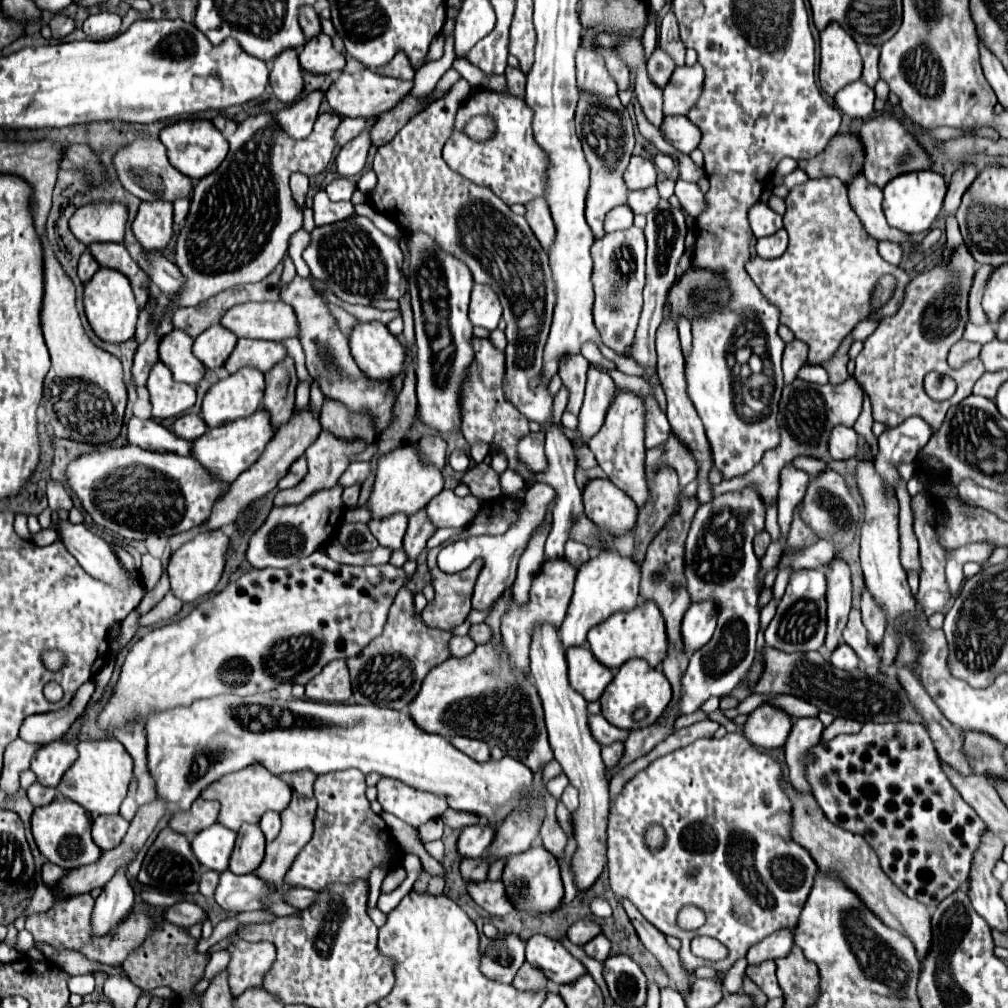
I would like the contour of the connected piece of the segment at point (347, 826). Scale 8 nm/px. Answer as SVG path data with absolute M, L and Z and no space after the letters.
M343 770L337 774L319 774L315 780L317 812L313 818L313 838L297 854L295 862L285 874L285 882L291 886L323 890L331 882L349 884L359 878L367 878L377 864L391 864L393 854L387 854L387 842L391 834L387 824L369 808L365 798L365 774L359 770Z

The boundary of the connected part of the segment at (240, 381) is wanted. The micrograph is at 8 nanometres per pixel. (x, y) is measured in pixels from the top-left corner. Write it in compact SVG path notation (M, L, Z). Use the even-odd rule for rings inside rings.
M241 368L209 388L203 398L203 420L209 428L251 416L263 398L263 372Z

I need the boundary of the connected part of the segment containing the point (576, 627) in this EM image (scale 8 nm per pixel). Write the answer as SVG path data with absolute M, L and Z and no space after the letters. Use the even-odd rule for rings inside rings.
M601 550L597 556L589 558L577 572L575 594L567 610L567 618L559 630L563 646L565 648L581 646L587 640L587 632L593 626L605 622L615 612L627 610L629 608L627 604L633 604L635 608L639 600L639 580L641 580L639 564L633 562L631 558L623 558L619 552Z

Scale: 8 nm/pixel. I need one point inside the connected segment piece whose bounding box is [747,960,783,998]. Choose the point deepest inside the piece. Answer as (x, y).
(763, 974)

